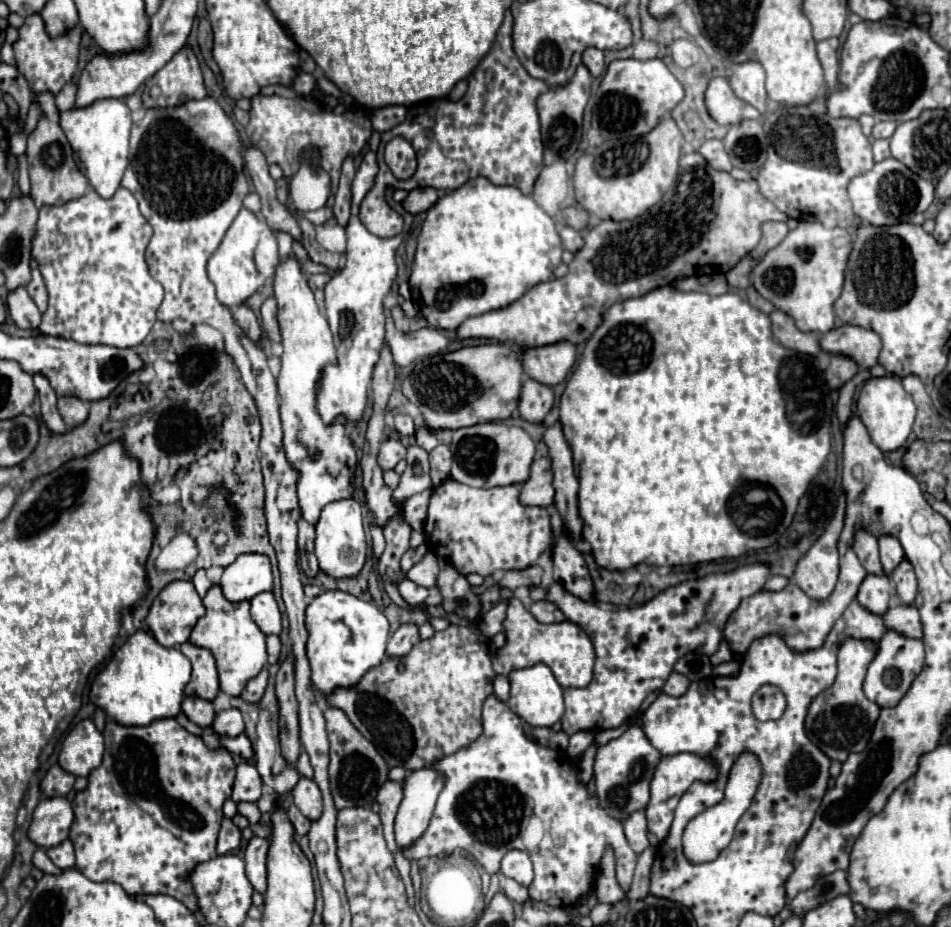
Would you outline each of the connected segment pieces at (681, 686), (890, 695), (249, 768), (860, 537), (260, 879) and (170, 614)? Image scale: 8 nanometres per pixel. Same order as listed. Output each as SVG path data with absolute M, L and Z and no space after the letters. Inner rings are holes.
M671 674L669 680L663 686L663 692L669 694L669 696L683 696L683 692L687 692L689 684L691 682L687 680L687 676L683 676L683 674Z
M887 630L885 636L879 640L877 656L869 664L869 670L867 670L867 676L865 676L865 682L863 682L865 696L871 702L879 704L879 708L891 708L891 706L899 704L899 700L909 690L915 676L921 672L923 660L925 660L925 650L923 650L921 640L907 638L907 636L903 636L895 630Z
M241 762L237 766L237 776L233 782L233 802L257 802L261 798L261 778L253 764Z
M863 530L855 532L855 546L853 548L869 574L877 574L877 576L883 574L883 566L879 560L879 546L877 546L877 538L873 534L863 532Z
M253 836L245 848L245 872L251 882L251 886L257 892L265 892L267 888L267 850L269 850L269 840Z
M175 580L175 582L169 582L159 592L155 602L151 604L149 614L147 614L147 624L149 624L149 630L153 632L153 636L159 644L181 646L183 642L189 640L189 634L191 634L193 626L197 624L197 620L203 614L205 614L205 606L203 606L193 582L191 580Z

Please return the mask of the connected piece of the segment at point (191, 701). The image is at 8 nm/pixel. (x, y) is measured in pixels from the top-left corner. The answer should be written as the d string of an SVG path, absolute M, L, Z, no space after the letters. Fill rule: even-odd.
M189 696L183 700L181 704L185 716L195 722L197 726L201 728L207 728L211 726L211 722L215 720L215 710L213 710L213 704L209 700L203 700L203 698L197 698L197 696Z

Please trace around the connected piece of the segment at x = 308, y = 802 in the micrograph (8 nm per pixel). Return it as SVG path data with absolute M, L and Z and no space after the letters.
M299 778L299 782L295 784L291 792L293 792L293 802L303 812L303 816L307 816L309 820L317 820L321 816L323 800L321 800L321 790L315 784L315 780Z

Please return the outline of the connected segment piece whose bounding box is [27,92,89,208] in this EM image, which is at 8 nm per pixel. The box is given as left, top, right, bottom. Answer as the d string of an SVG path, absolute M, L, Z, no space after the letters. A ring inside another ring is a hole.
M39 92L33 94L35 102L43 110L43 116L39 118L35 130L27 136L27 164L29 164L29 178L31 178L31 196L35 204L65 204L69 200L81 198L87 192L89 180L79 172L73 150L59 126L59 110L55 106L55 96L51 92Z

